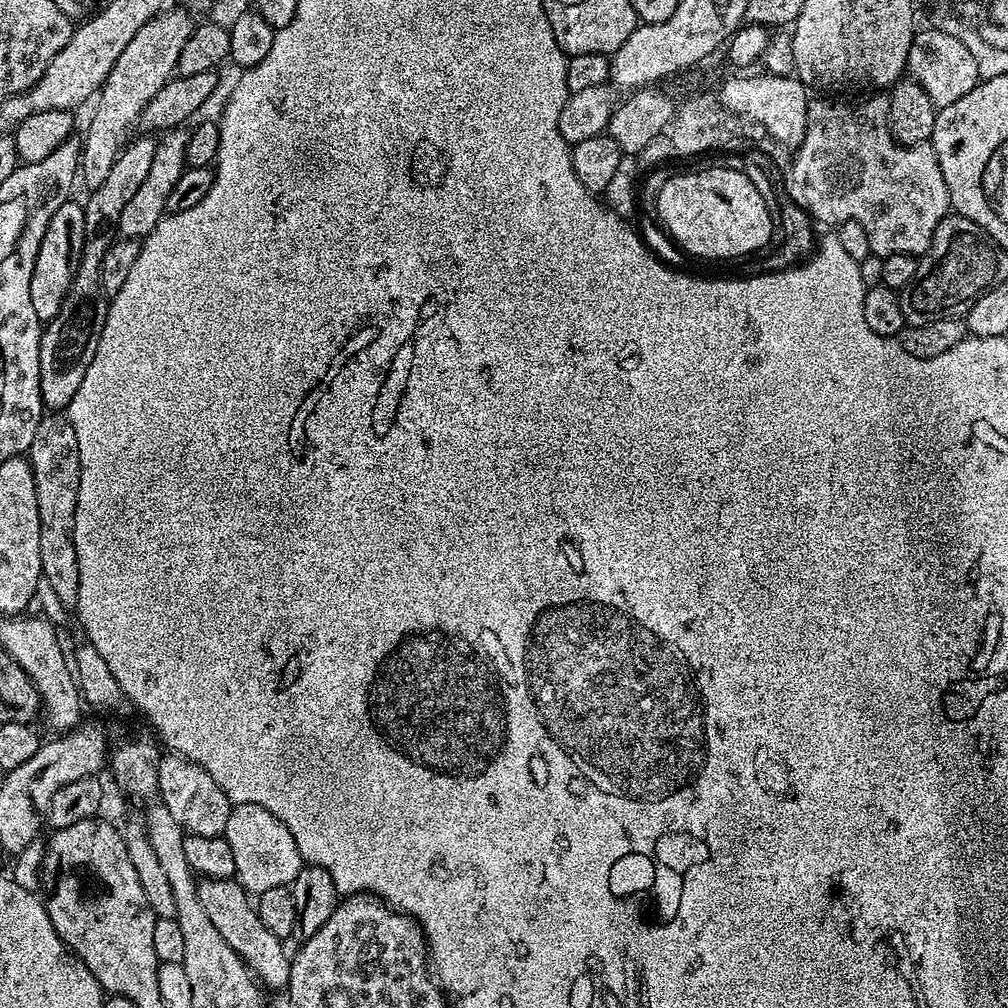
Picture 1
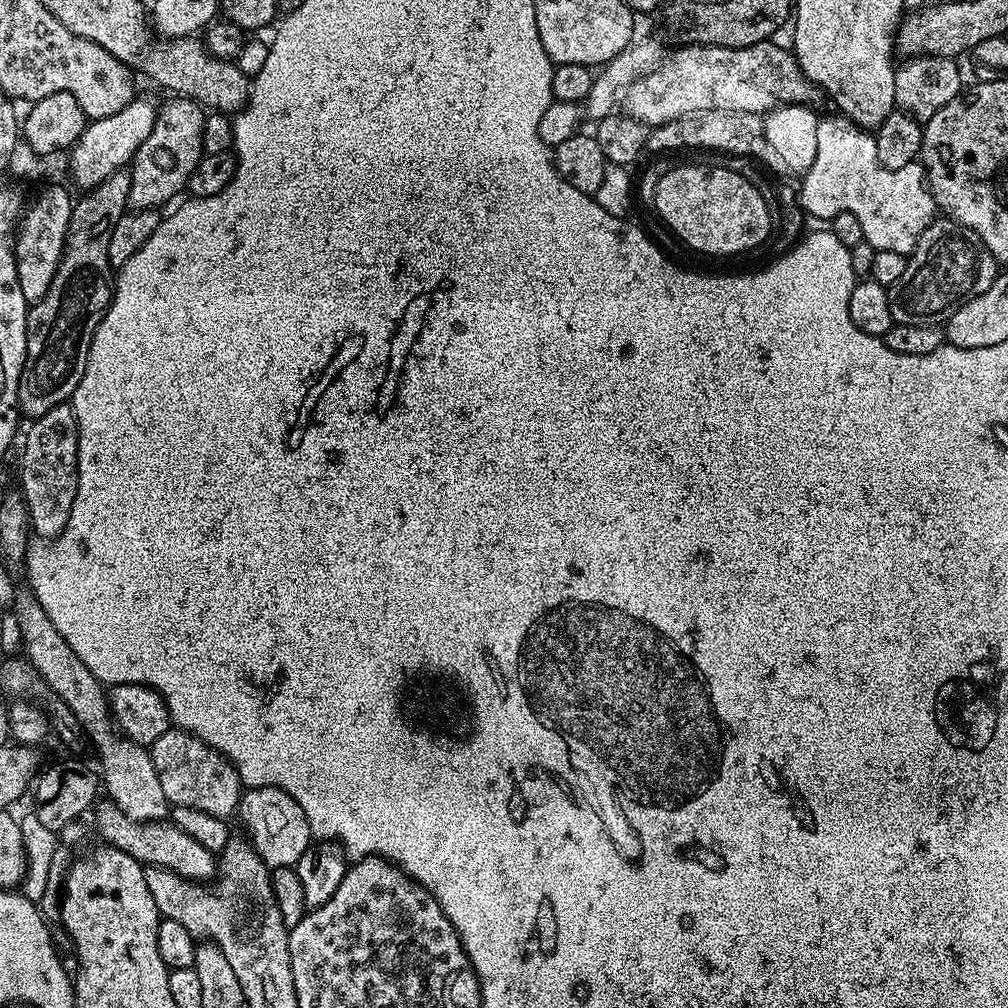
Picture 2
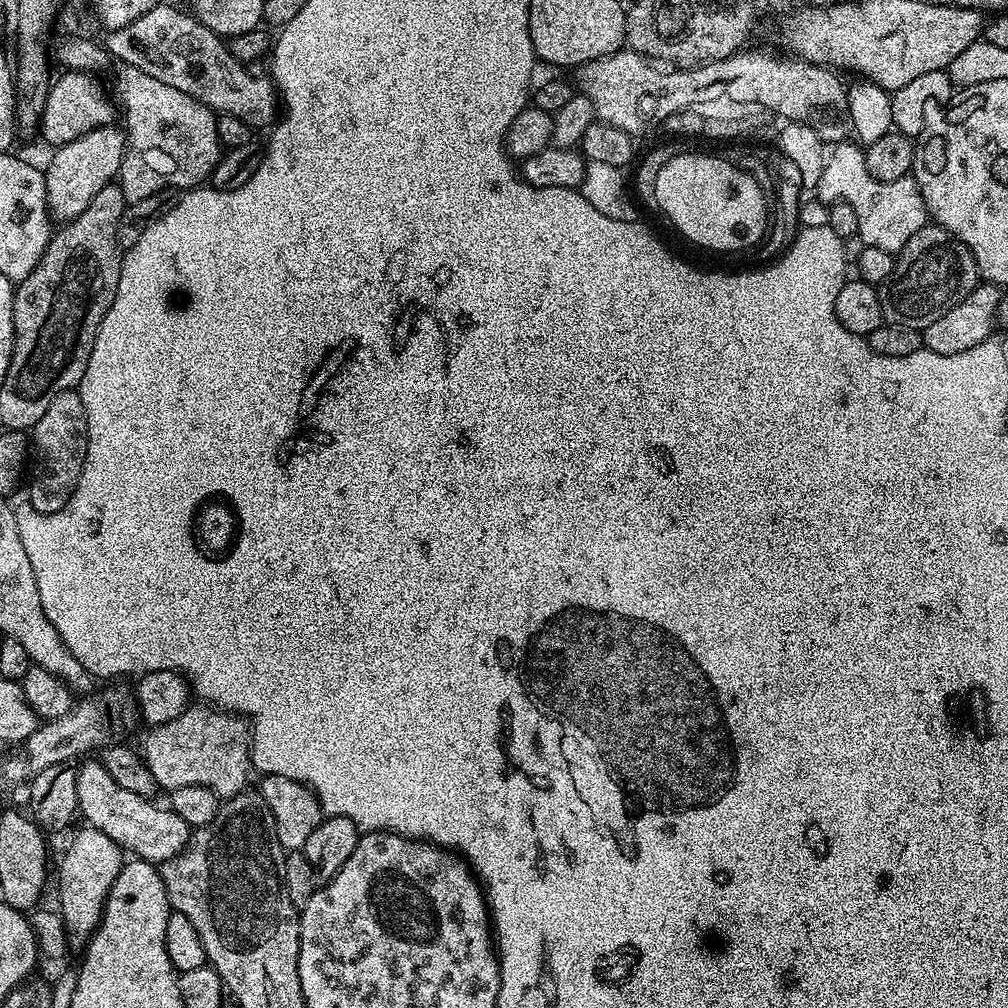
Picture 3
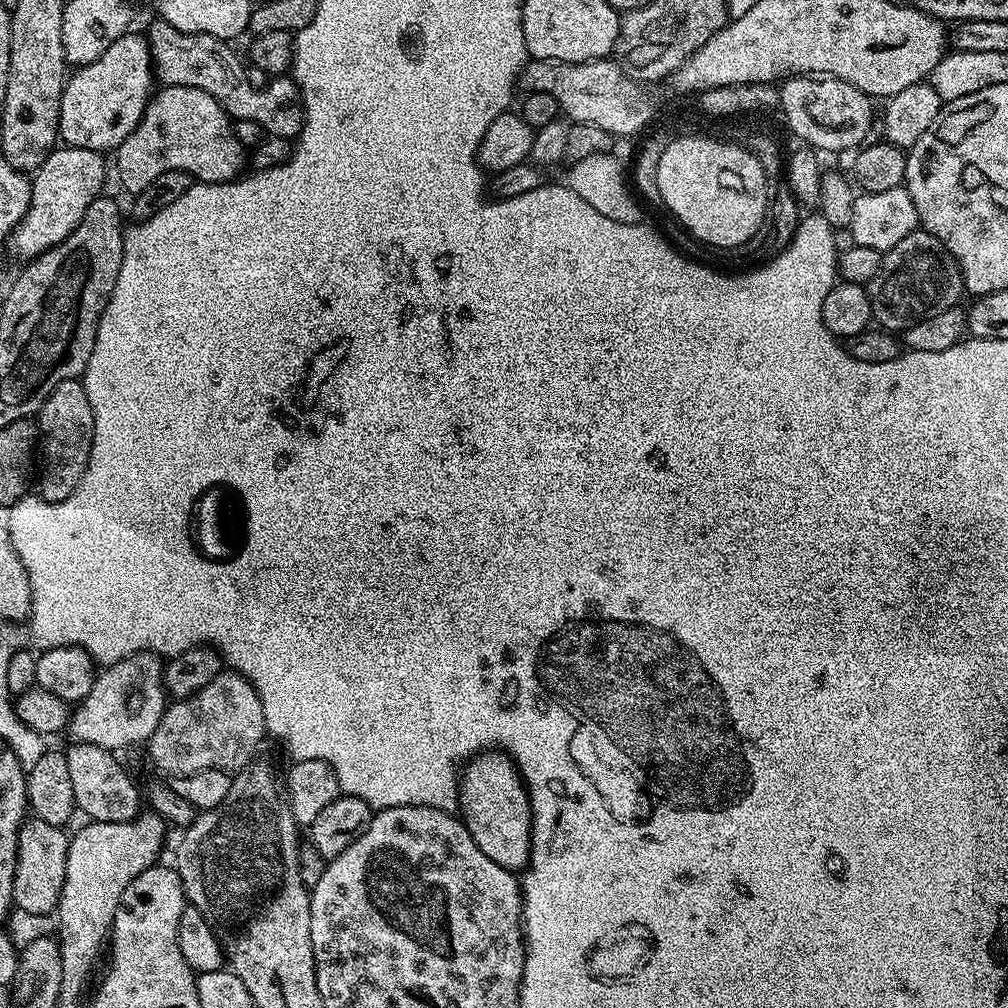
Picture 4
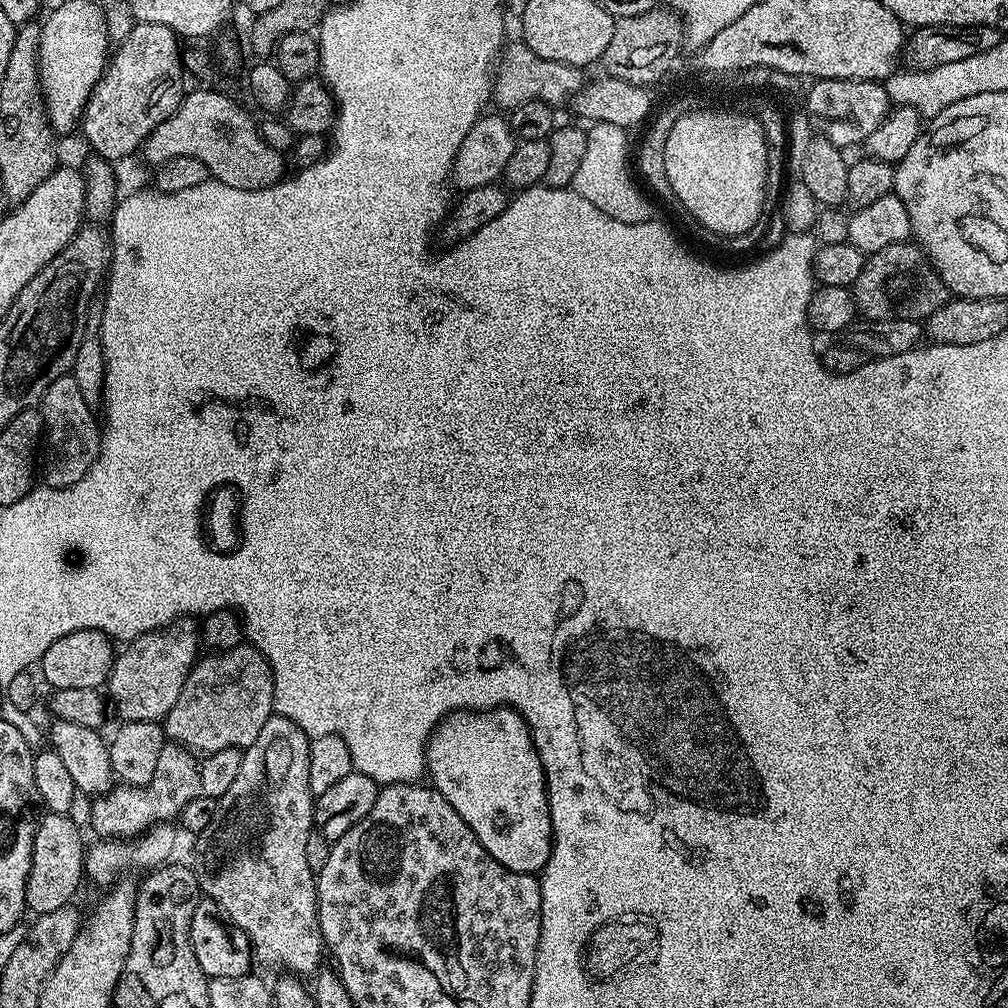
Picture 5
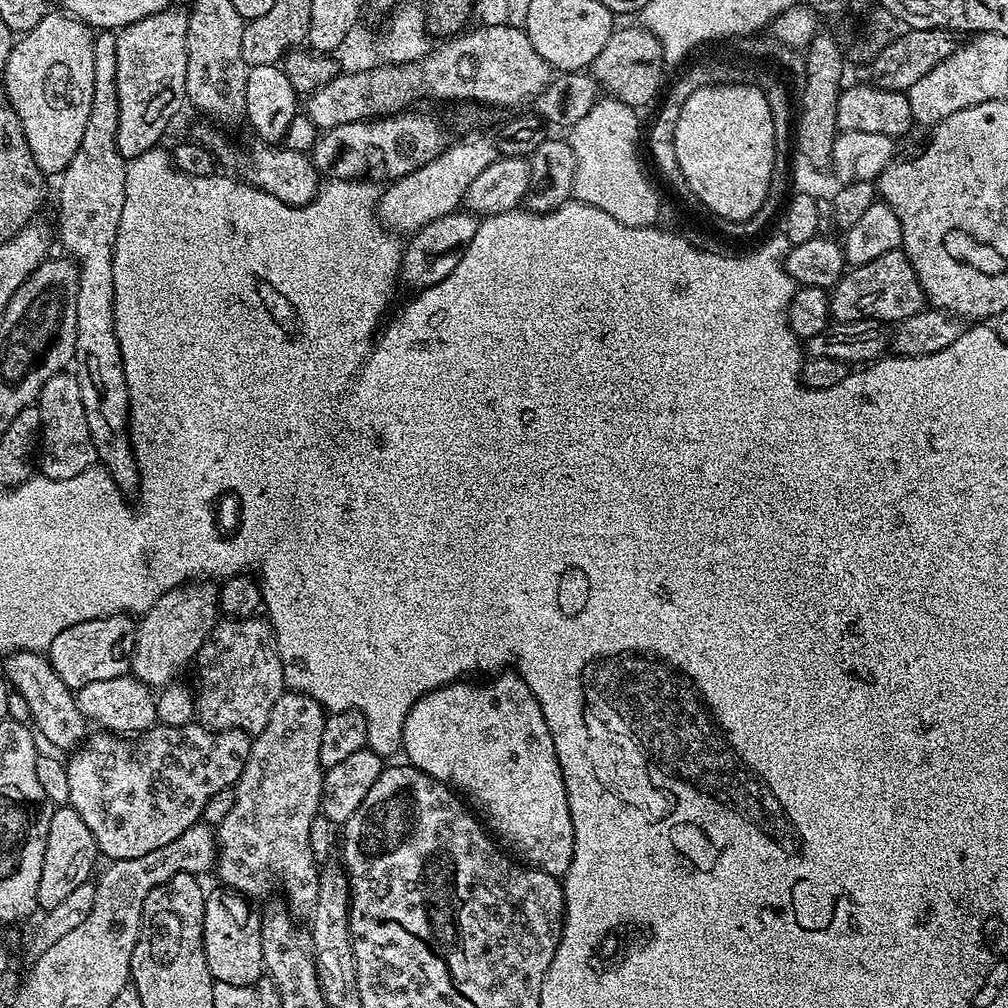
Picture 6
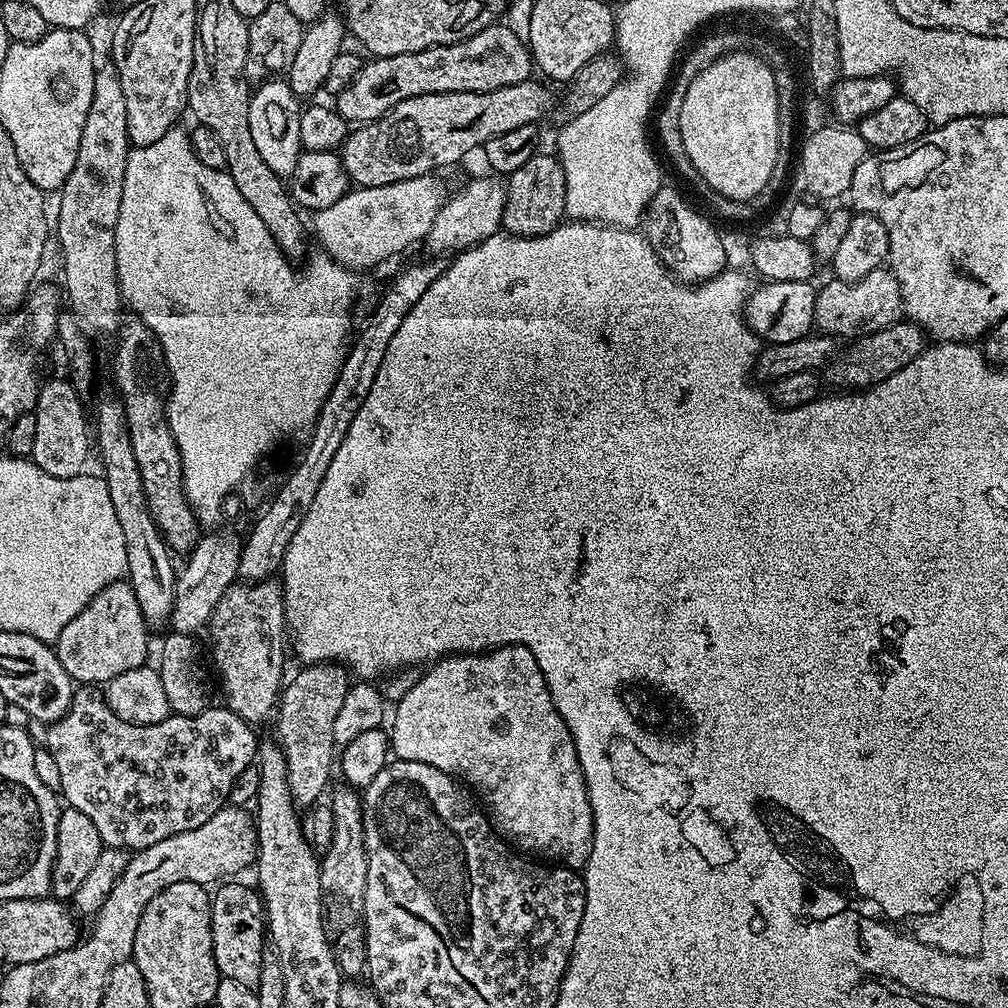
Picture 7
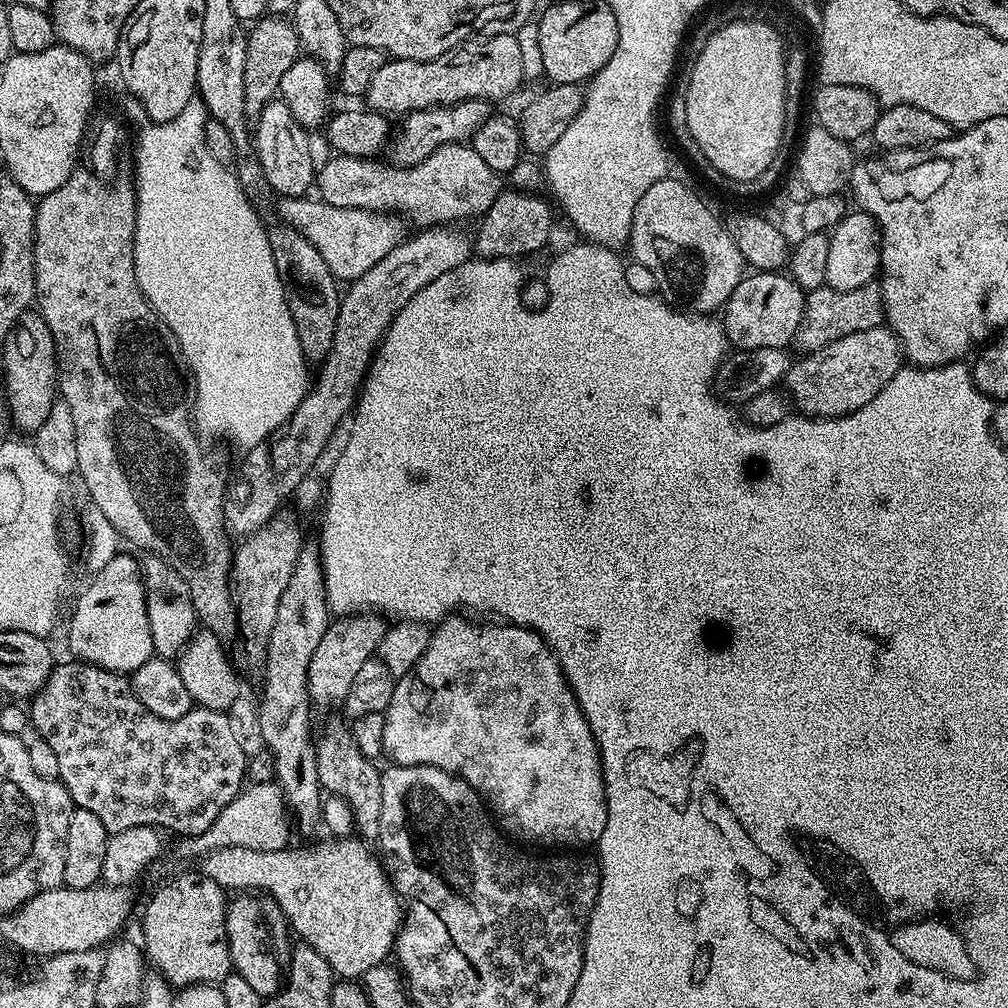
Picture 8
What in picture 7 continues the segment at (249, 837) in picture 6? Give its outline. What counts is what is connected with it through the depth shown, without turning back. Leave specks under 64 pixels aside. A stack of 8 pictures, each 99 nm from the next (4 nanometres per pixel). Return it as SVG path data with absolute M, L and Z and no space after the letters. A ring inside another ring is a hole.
M335 662L309 664L299 670L301 672L292 681L289 679L283 685L278 697L274 736L288 763L292 799L297 805L312 806L323 797L320 795L324 787L325 792L329 787L328 779L332 772L334 776L334 761L338 756L338 745L334 742L334 721L338 718L338 710L342 710L342 702L346 702L350 672Z

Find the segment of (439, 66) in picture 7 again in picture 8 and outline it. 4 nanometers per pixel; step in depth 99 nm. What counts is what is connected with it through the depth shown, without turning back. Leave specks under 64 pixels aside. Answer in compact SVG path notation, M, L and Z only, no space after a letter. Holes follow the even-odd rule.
M515 35L469 38L457 48L451 48L438 58L429 60L389 59L370 78L366 93L367 107L373 112L407 114L423 108L442 107L463 100L478 99L495 102L525 83L522 72L521 51Z

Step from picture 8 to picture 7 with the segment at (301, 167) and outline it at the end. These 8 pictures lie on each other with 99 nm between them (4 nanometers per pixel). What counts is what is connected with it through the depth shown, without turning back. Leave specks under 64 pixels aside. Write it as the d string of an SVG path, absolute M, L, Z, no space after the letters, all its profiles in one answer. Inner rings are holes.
M269 78L259 85L260 88L248 97L250 110L250 134L254 137L254 146L258 146L258 154L262 154L266 166L274 170L281 178L290 178L298 166L301 154L300 146L300 113L301 101L294 94L287 79Z

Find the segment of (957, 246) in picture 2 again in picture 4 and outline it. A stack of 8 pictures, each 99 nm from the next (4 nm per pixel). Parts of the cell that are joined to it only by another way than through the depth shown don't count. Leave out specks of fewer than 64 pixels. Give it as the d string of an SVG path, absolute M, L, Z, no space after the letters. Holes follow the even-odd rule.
M923 230L906 234L898 246L881 255L878 274L874 274L866 287L873 321L893 334L912 328L922 318L957 307L961 303L960 295L966 292L956 260L937 236Z

